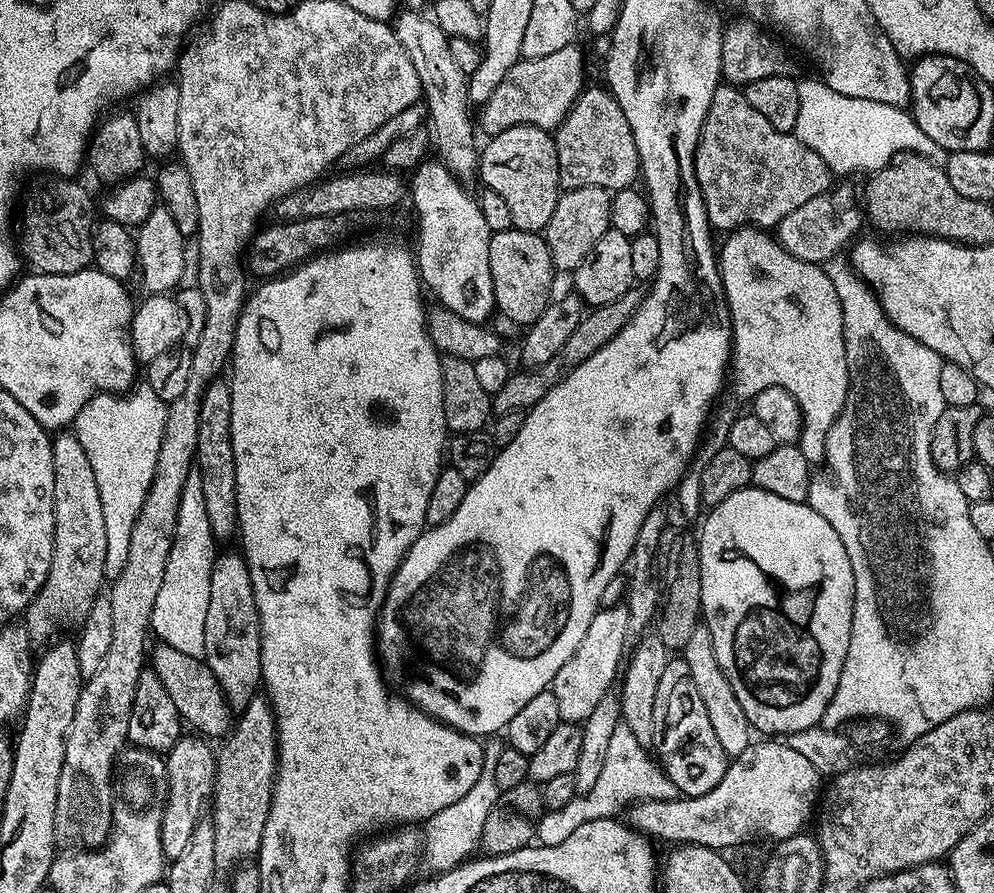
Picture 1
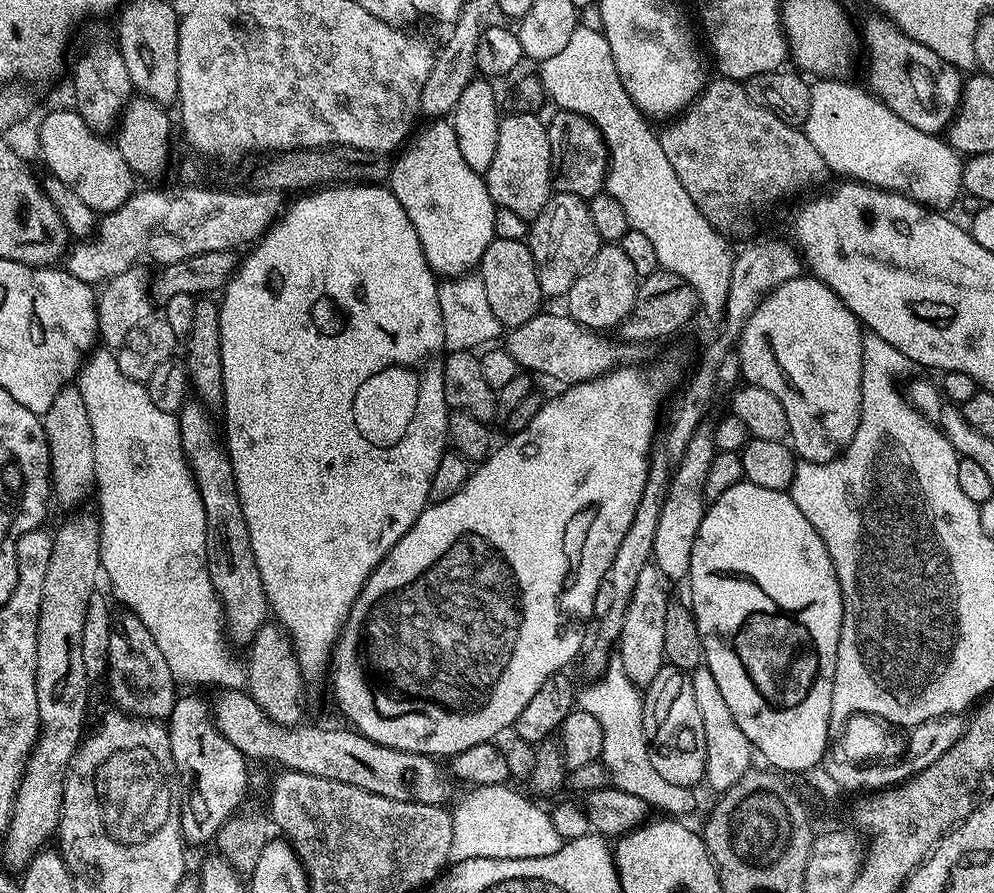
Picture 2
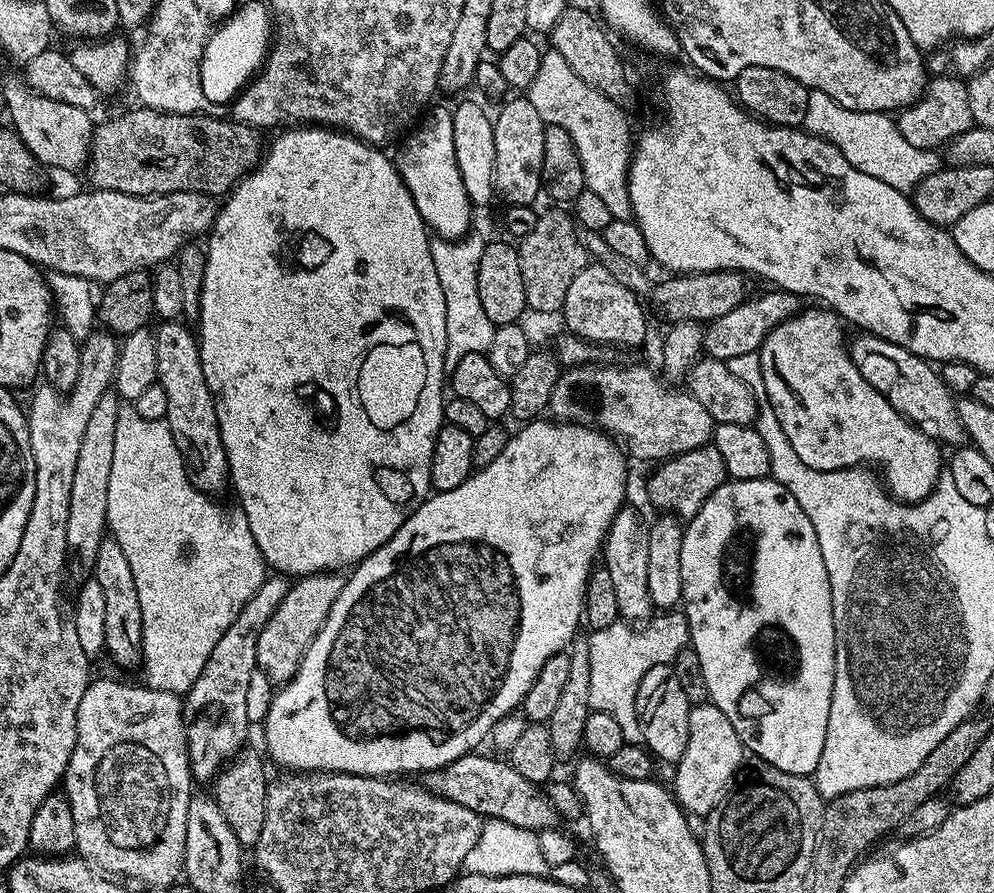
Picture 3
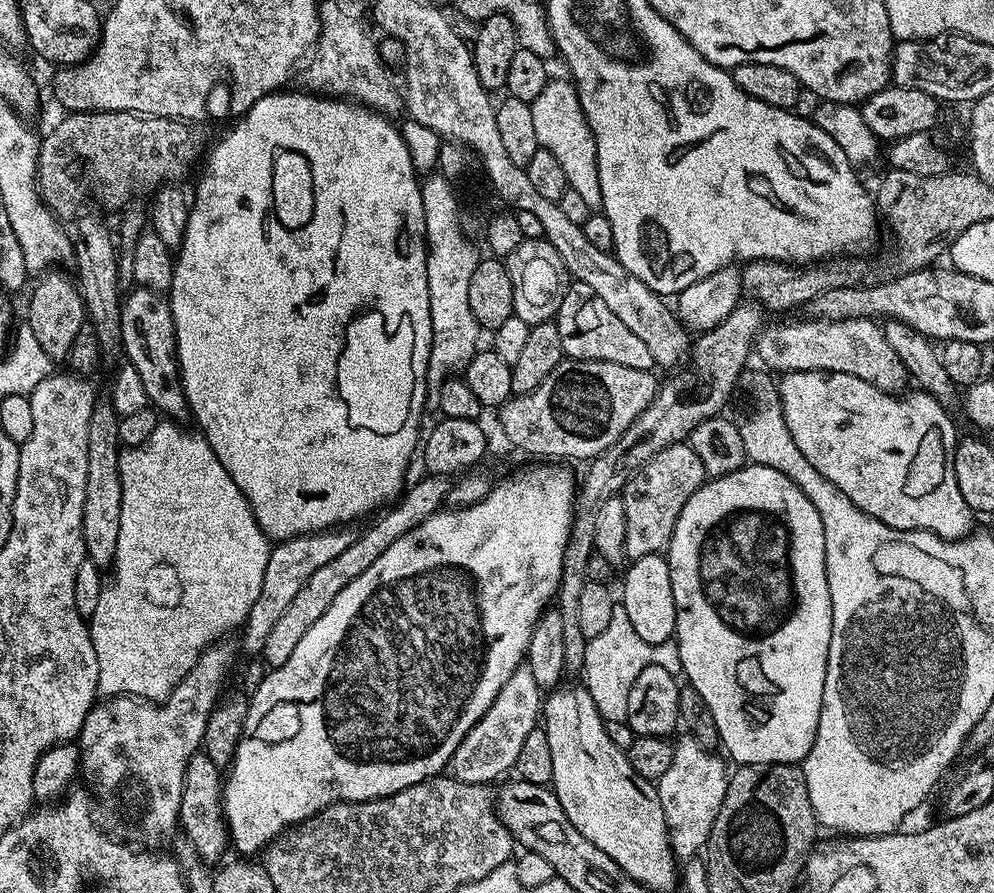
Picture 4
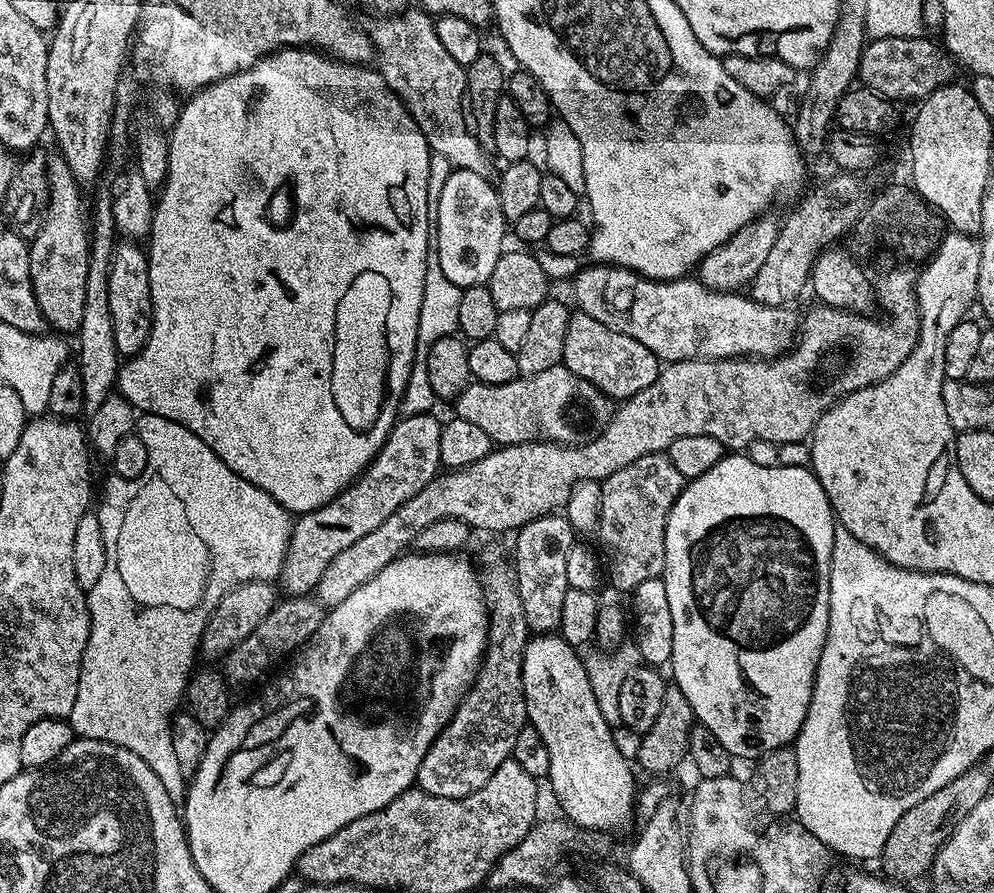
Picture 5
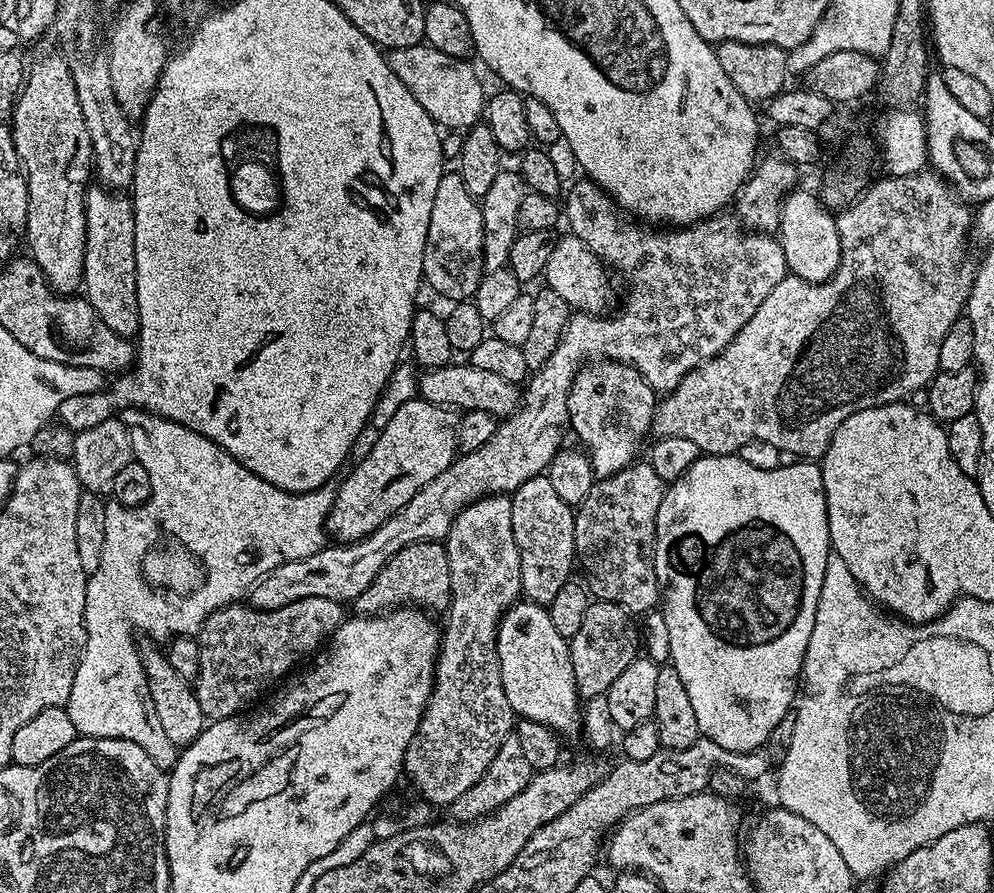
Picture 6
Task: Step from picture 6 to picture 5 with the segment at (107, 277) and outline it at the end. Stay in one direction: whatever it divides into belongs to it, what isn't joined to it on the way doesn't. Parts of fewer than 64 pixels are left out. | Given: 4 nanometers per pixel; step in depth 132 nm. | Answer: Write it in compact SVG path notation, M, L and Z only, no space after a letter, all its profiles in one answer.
M120 242L112 249L110 278L108 279L110 322L114 322L114 342L121 357L131 358L141 352L152 329L150 302L150 270L148 253L134 242Z

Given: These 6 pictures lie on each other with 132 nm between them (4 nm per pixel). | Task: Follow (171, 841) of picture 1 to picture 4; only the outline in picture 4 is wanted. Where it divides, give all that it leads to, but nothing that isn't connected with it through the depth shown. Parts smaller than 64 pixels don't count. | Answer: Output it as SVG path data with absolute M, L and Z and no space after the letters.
M340 526L335 530L308 532L304 536L279 541L269 551L266 574L262 577L262 590L258 590L258 599L254 602L254 606L250 606L250 614L244 620L242 631L239 633L243 655L245 652L248 656L259 657L263 653L266 638L271 633L272 627L278 622L278 618L282 618L282 613L286 610L286 606L290 606L290 601L296 597L298 590L306 586L310 574L315 574L321 566L326 566L326 562L338 558L338 554L342 554L342 550L346 550L346 546L350 546L350 542L356 540L357 533L351 532L352 530L351 527Z

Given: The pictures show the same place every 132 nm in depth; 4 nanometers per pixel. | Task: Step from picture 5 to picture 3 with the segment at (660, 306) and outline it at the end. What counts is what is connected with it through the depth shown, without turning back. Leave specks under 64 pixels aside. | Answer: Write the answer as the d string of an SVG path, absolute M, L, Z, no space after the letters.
M871 334L857 336L860 337L853 344L851 341L850 355L854 366L858 366L858 374L862 374L862 378L866 378L866 382L870 382L878 394L885 396L896 412L901 412L931 440L944 446L963 445L966 437L958 418L957 397L946 386L939 371L921 356L916 356L910 350L902 350L902 346L894 346Z

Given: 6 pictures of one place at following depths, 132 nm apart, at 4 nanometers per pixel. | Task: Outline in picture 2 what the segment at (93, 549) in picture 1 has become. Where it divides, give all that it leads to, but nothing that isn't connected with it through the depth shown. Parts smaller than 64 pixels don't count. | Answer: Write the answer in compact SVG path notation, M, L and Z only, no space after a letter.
M65 386L58 390L54 402L50 402L50 410L42 417L44 437L48 440L48 458L50 461L50 490L54 500L65 504L68 510L75 509L76 504L96 479L96 463L94 462L94 430L90 430L90 418L86 414L86 402L76 386Z

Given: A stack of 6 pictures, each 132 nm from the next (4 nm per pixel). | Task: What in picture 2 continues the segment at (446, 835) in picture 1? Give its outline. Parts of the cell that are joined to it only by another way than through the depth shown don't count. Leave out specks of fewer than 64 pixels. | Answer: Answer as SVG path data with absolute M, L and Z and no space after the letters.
M507 783L482 784L473 787L460 801L455 801L456 808L451 809L452 829L454 838L450 842L453 861L469 860L470 858L546 858L546 854L554 854L562 843L558 831L554 828L554 822L547 811L545 813L535 799L527 800L519 796L514 789L508 788Z

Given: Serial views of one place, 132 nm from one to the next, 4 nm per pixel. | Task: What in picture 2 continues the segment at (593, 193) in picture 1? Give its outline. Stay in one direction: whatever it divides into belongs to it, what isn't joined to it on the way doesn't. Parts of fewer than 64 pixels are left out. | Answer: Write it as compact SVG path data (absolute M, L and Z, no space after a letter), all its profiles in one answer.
M556 192L546 202L542 214L531 221L526 237L528 249L538 270L538 286L541 297L567 297L570 286L590 266L594 254L598 254L602 243L598 230L594 230L594 221L590 218L588 201L585 197Z

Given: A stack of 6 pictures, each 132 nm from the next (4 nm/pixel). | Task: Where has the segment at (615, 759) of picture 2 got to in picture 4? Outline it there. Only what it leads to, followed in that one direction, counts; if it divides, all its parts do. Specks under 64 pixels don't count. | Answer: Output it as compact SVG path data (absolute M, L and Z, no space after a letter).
M617 602L614 606L614 618L610 618L610 626L606 626L606 630L598 634L598 638L589 640L586 646L582 684L587 688L590 698L594 698L594 706L605 721L627 720L630 686L634 686L634 678L638 678L638 674L642 674L646 666L665 662L673 674L681 671L680 651L675 642L666 644L644 642L634 630L630 614L626 614L623 603Z

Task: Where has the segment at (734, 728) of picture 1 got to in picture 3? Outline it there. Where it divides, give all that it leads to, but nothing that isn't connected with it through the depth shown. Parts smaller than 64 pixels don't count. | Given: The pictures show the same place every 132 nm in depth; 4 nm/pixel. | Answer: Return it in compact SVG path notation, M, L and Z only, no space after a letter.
M693 703L690 710L690 738L686 742L682 758L674 764L676 803L685 813L707 817L714 810L714 806L718 806L723 800L724 793L729 791L745 760L744 743L738 738L738 730L730 726L730 718L726 718L726 714L722 714L722 710L718 710L714 703Z

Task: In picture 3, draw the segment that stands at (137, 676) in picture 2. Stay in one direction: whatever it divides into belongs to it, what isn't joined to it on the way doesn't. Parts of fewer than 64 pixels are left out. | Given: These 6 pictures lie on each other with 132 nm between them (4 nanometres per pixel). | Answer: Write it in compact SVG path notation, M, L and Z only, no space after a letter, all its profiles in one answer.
M111 538L104 539L98 546L98 558L94 558L94 566L90 569L91 579L102 586L104 604L106 606L106 642L104 652L112 655L116 664L124 668L139 669L144 663L142 650L142 602L138 602L138 586L134 586L134 573L130 571L130 561L122 546Z

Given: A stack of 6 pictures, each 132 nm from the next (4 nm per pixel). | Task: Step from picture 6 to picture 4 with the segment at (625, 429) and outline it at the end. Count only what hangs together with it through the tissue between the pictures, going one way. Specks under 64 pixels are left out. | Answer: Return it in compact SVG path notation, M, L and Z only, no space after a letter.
M569 283L568 293L562 298L562 306L556 311L554 323L562 334L562 350L569 360L601 360L618 362L618 366L630 366L634 370L653 367L650 349L631 332L629 327L590 290L585 284Z

